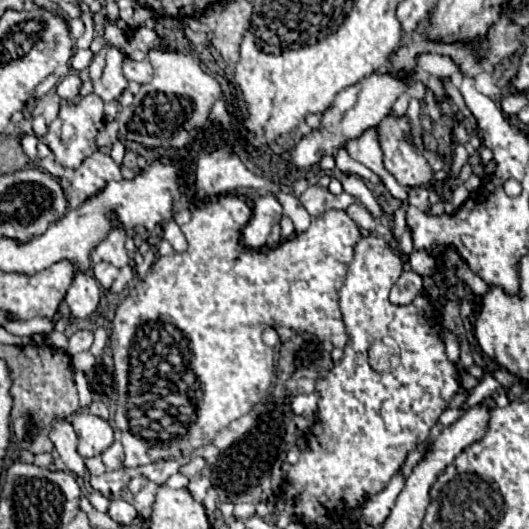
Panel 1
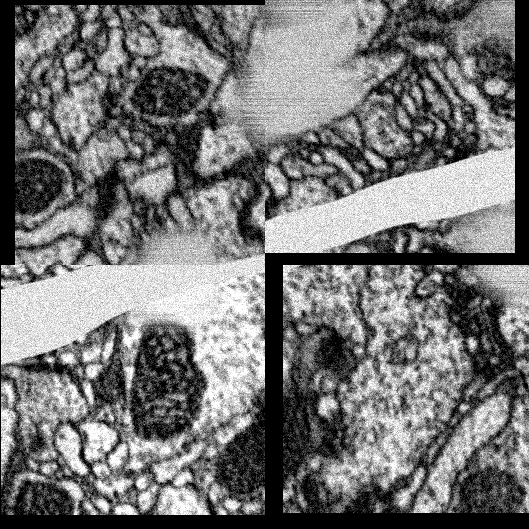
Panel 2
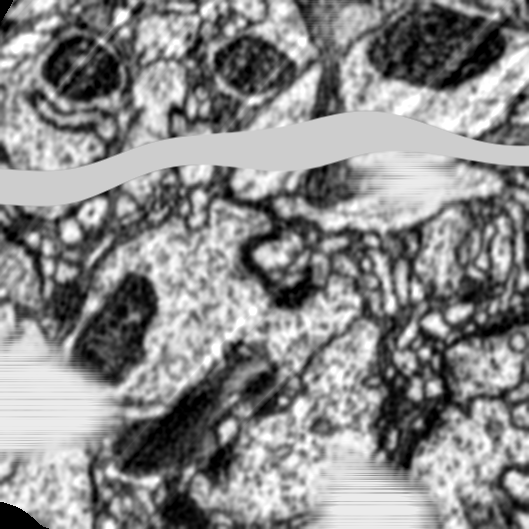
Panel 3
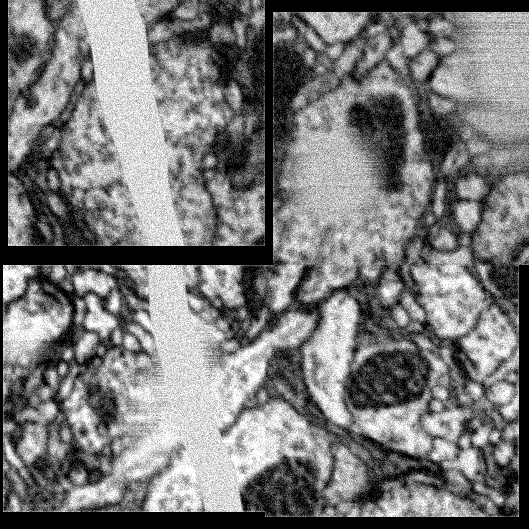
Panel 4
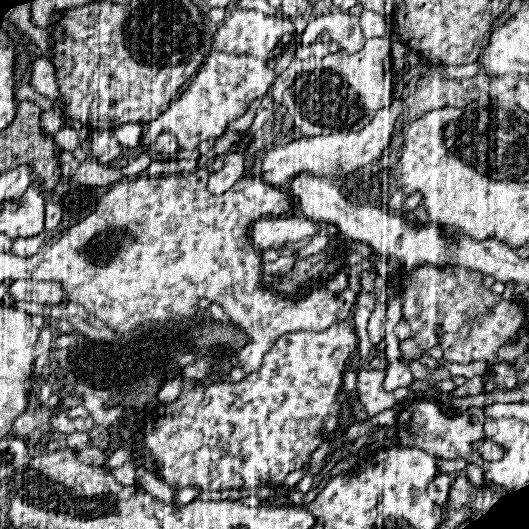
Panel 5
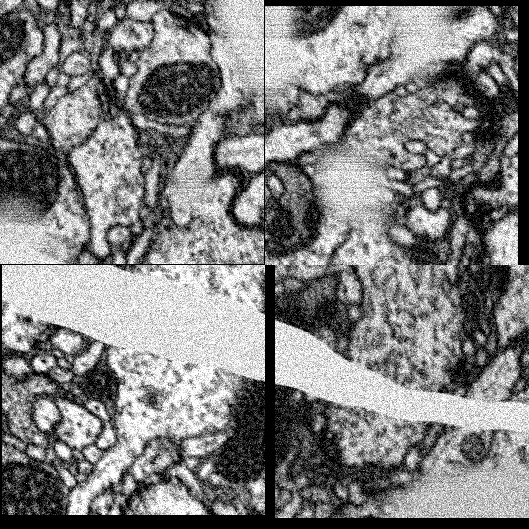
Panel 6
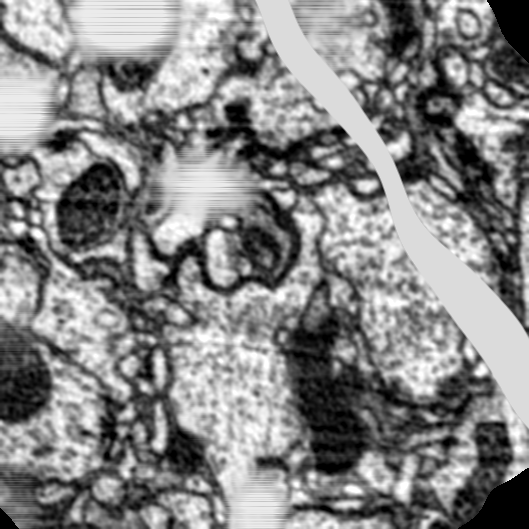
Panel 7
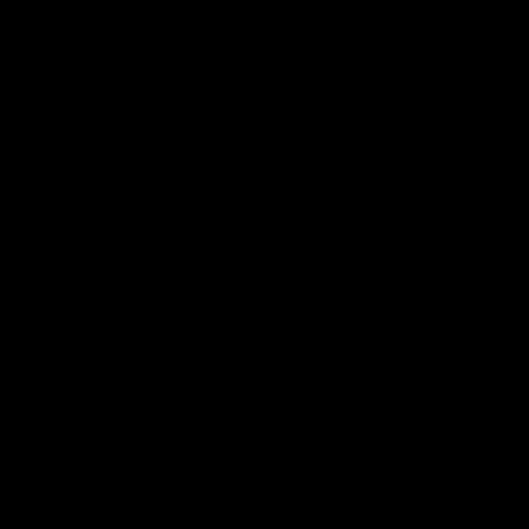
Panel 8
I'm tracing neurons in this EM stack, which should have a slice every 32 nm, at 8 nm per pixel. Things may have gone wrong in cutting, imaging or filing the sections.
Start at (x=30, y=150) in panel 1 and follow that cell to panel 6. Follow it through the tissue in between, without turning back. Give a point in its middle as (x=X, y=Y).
(x=26, y=122)

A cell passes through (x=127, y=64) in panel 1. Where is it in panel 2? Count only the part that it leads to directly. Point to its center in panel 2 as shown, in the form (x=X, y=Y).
(x=147, y=46)

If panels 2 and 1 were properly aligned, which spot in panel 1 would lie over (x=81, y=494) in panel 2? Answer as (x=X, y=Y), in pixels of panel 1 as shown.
(x=74, y=489)

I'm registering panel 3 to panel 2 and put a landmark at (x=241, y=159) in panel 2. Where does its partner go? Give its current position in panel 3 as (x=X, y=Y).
(x=280, y=200)

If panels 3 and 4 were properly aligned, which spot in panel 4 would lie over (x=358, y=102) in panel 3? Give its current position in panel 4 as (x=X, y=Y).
(x=284, y=417)

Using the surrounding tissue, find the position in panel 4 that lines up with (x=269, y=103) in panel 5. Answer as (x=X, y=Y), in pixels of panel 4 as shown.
(x=411, y=327)

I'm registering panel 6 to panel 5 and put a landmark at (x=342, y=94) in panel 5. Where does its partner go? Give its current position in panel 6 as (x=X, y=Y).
(x=180, y=74)

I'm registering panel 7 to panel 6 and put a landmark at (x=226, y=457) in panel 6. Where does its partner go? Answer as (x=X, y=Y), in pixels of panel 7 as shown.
(x=322, y=457)

